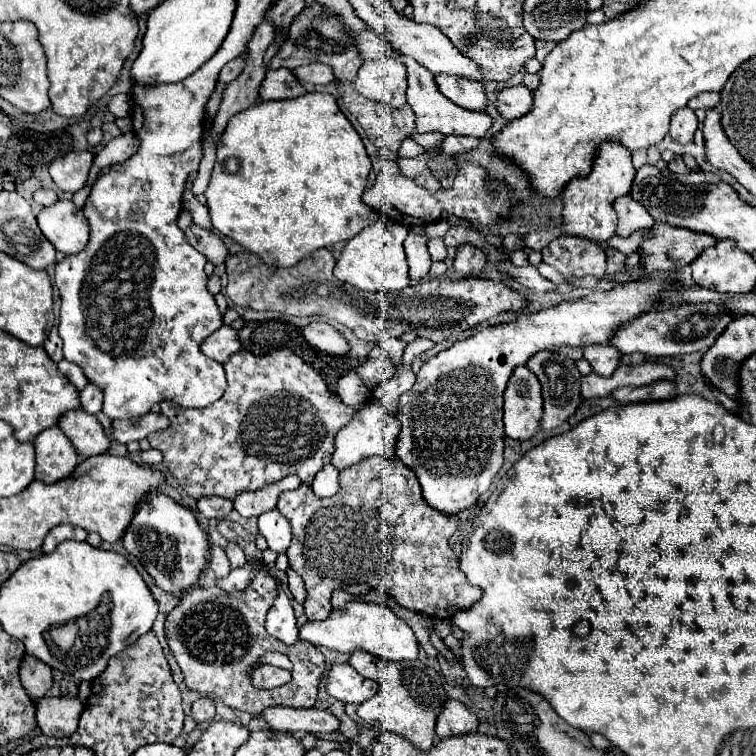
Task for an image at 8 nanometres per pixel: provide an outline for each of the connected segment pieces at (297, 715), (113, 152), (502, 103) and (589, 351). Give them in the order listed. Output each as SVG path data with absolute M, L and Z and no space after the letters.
M267 707L263 711L263 719L267 721L271 731L279 733L335 733L340 721L321 709L291 709L291 707Z
M123 133L123 135L115 137L115 139L111 139L95 155L95 161L93 161L89 177L95 181L97 175L99 175L99 167L113 167L123 163L137 151L137 147L139 147L139 139L137 139L135 133Z
M525 85L507 87L499 93L497 109L505 119L517 119L533 109L533 89Z
M589 345L585 349L585 359L591 361L595 373L609 377L621 365L621 353L613 345Z

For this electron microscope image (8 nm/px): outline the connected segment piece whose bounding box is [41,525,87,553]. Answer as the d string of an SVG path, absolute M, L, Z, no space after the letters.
M57 525L57 527L53 527L47 533L41 549L43 549L43 553L51 553L55 549L55 545L61 543L61 541L67 541L67 539L85 541L85 537L87 537L87 531L83 531L79 527L73 527L73 525Z

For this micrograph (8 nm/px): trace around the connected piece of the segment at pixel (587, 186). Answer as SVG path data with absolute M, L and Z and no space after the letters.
M605 141L599 145L591 171L587 175L573 177L563 195L565 195L565 211L563 211L563 229L577 229L577 235L593 239L593 241L609 241L617 227L617 215L613 213L613 201L621 195L627 195L635 177L635 167L631 163L631 151L621 143Z

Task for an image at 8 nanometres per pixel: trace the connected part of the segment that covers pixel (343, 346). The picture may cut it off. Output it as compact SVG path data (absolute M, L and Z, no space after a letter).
M313 321L307 327L303 327L303 337L309 341L309 345L313 345L315 349L319 349L323 353L345 355L349 351L343 335L335 327L331 327L329 323L323 323L323 321Z

